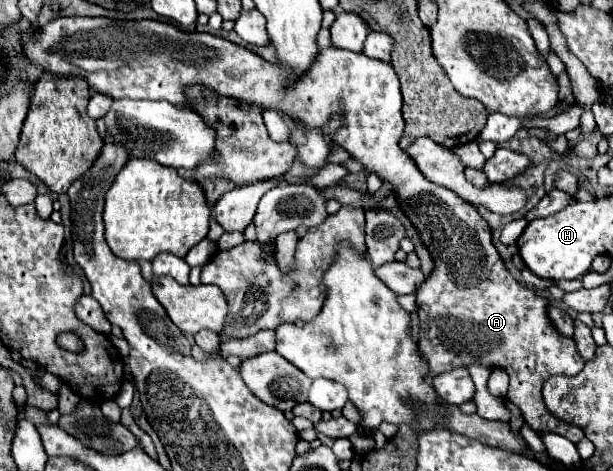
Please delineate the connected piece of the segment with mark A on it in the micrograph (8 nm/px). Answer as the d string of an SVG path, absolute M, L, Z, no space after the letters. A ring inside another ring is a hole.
M59 17L59 19L53 19L53 21L49 21L45 27L39 27L39 29L33 31L33 33L21 33L21 45L23 45L23 55L25 55L33 65L37 65L37 67L41 67L43 71L49 71L49 73L53 73L53 75L61 75L61 77L79 75L79 77L83 77L83 79L89 83L89 87L91 87L93 91L103 93L103 95L109 95L111 99L123 99L123 97L127 97L127 99L153 99L153 101L165 99L165 101L169 101L169 103L173 103L173 105L185 105L185 103L187 103L185 87L195 85L195 83L201 83L201 85L205 85L205 87L209 85L213 91L217 91L217 93L221 93L221 95L225 95L225 97L235 97L235 99L241 101L241 103L245 101L247 105L259 105L259 107L263 107L263 109L283 111L285 115L299 119L299 121L305 123L307 127L311 127L311 125L313 125L313 127L319 127L319 125L323 125L323 123L329 119L331 113L341 113L345 125L333 135L333 141L335 141L337 145L341 145L343 149L347 149L357 161L361 161L367 171L377 171L377 173L383 177L383 181L395 185L395 193L399 195L401 205L403 205L407 217L409 217L409 219L413 221L413 225L419 229L423 243L429 247L429 251L431 251L431 255L433 255L433 259L435 259L435 271L433 271L433 275L427 277L425 283L417 289L417 305L419 305L419 319L421 319L419 349L421 349L421 353L425 355L425 359L427 359L427 363L429 363L429 375L433 377L433 375L439 375L439 373L449 371L449 369L467 367L469 363L481 363L481 365L493 365L495 369L505 369L505 371L509 373L509 377L511 377L507 399L521 409L525 423L527 423L533 431L537 431L537 433L551 431L551 433L557 433L557 435L569 439L571 443L579 443L579 441L585 437L579 427L569 425L569 423L563 423L563 421L559 421L557 417L553 417L553 415L547 411L547 407L545 407L545 403L543 403L543 397L541 397L541 387L543 387L543 383L549 379L549 375L577 375L577 373L583 369L585 359L579 355L579 351L577 351L573 339L567 339L567 337L559 335L559 333L551 327L551 321L547 319L547 299L535 295L533 289L527 289L527 287L519 285L519 283L509 275L509 271L503 267L503 261L499 259L499 253L497 253L497 249L495 249L493 243L491 243L491 231L489 231L489 227L487 227L487 221L477 213L477 209L475 209L471 203L467 203L467 201L463 201L461 197L457 197L453 191L449 191L449 189L445 189L445 187L441 187L441 185L435 185L435 183L427 181L427 179L423 177L423 173L417 169L417 165L411 161L411 157L397 145L399 139L401 139L401 135L403 135L403 117L401 117L399 77L397 77L397 73L395 73L395 69L393 69L391 63L387 63L387 61L373 61L371 57L365 57L365 53L353 53L353 51L347 51L347 49L329 47L329 49L321 49L321 51L319 51L317 61L315 61L313 67L301 77L301 81L297 81L297 83L293 83L293 85L289 85L289 87L283 87L283 79L287 77L285 69L281 69L279 65L271 65L271 63L263 61L259 55L255 55L255 53L247 51L245 47L239 47L239 45L235 45L235 43L231 43L231 41L227 41L227 39L221 39L221 37L215 37L215 35L209 35L209 33L187 33L187 31L181 31L181 29L177 29L175 25L163 23L163 21L115 21L115 19L105 19L105 17Z

